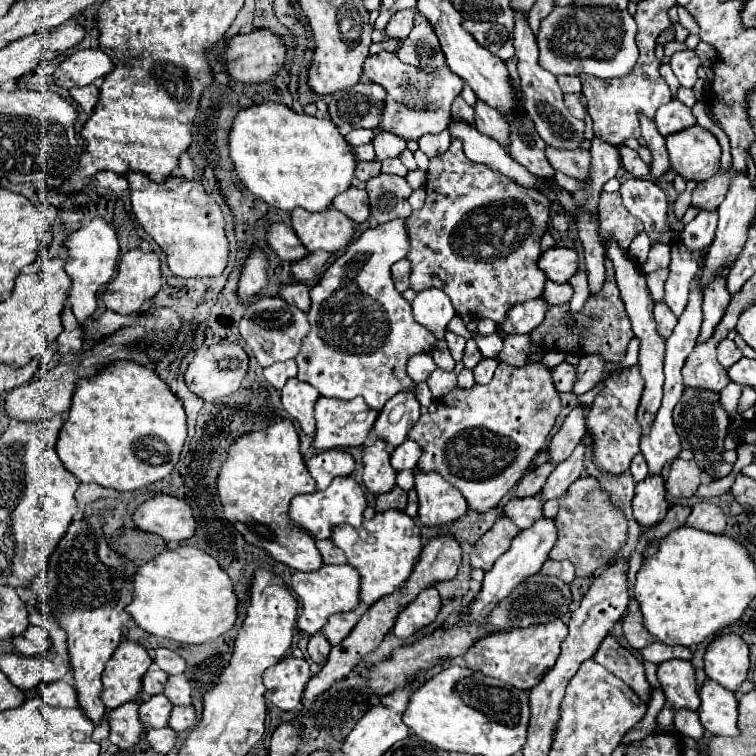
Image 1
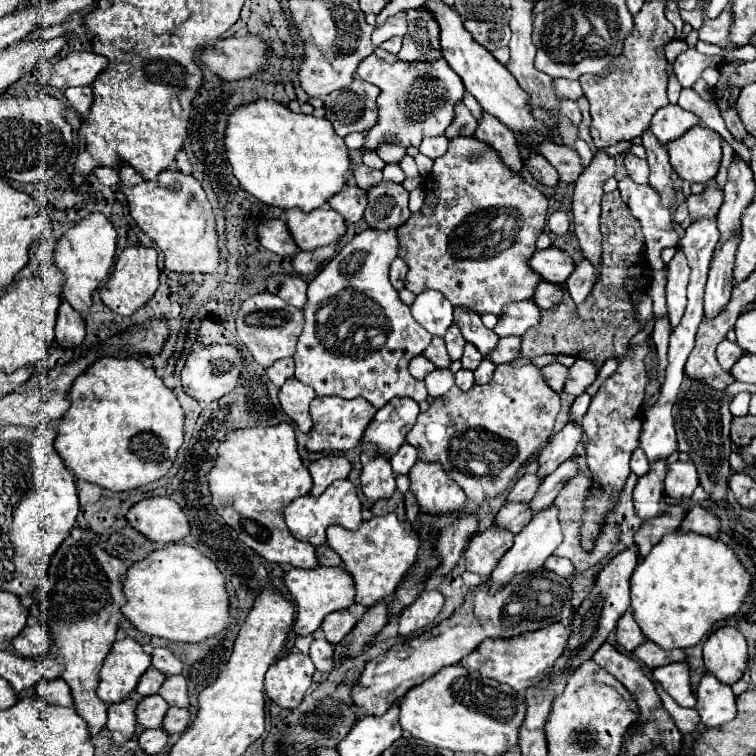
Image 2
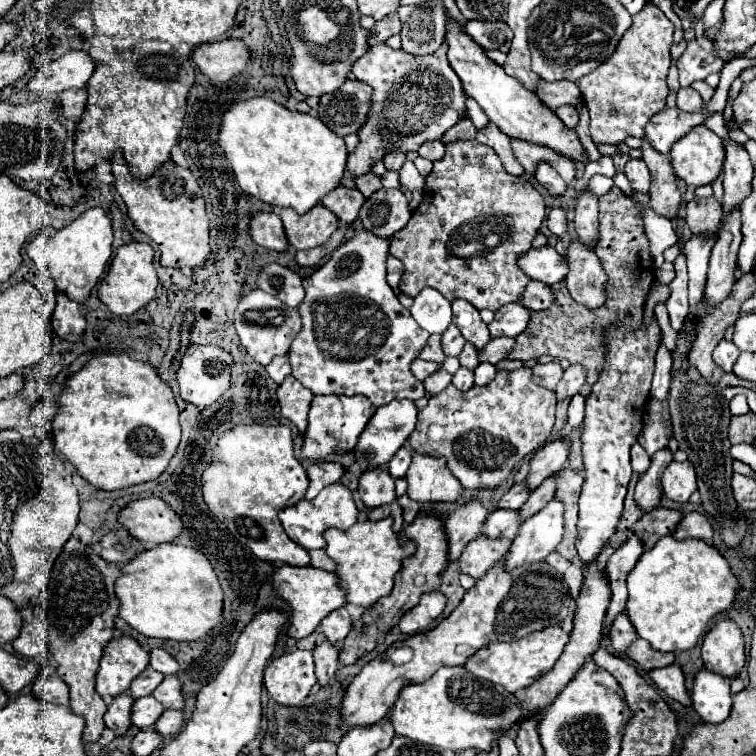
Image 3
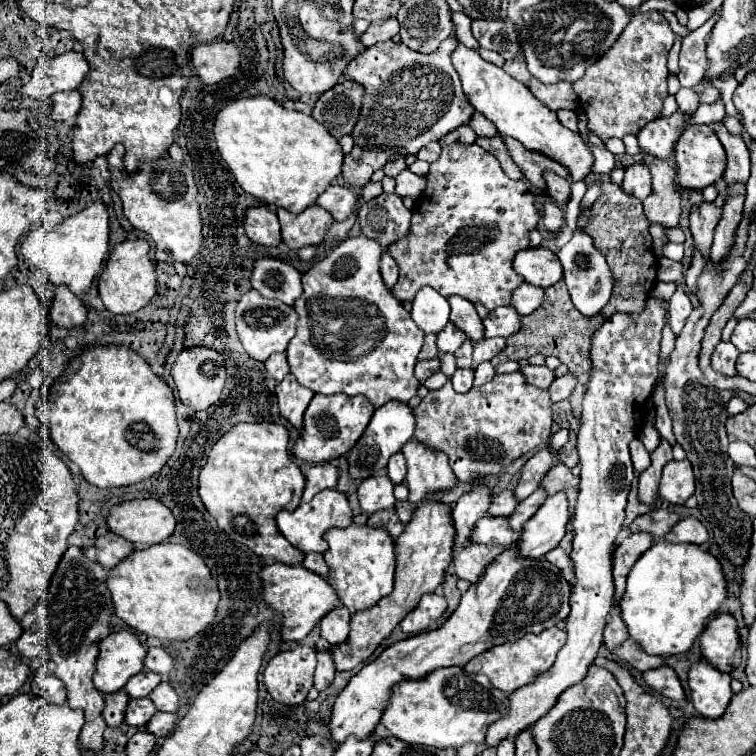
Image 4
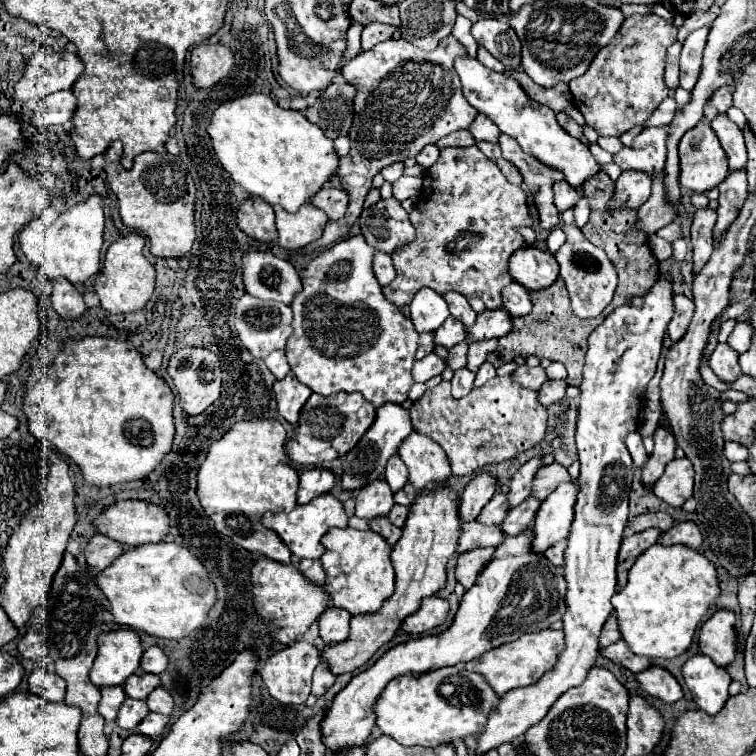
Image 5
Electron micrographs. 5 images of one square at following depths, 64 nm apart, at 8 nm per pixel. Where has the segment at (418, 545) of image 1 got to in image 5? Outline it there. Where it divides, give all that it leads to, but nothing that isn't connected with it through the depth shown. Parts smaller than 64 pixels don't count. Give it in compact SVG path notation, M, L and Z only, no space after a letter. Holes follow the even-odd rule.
M330 528L322 536L322 546L326 552L320 562L326 572L324 590L328 592L336 608L356 614L374 614L382 608L394 592L394 568L390 562L388 542L372 530L354 530L354 528Z

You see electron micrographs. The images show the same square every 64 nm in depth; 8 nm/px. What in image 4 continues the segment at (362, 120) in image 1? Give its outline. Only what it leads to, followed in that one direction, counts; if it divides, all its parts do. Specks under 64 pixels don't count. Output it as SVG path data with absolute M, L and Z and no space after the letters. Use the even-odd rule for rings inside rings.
M344 78L336 88L324 92L312 116L320 122L334 138L342 138L352 132L358 116L360 116L360 100L364 96L364 88L348 78Z

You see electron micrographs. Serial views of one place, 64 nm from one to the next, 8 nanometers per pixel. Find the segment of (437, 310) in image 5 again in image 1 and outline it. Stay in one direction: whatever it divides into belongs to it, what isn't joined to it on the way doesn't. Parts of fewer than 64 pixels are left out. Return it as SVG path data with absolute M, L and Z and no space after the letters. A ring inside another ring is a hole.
M422 290L412 302L412 314L418 324L432 330L436 338L444 338L446 326L456 316L450 298L442 290Z

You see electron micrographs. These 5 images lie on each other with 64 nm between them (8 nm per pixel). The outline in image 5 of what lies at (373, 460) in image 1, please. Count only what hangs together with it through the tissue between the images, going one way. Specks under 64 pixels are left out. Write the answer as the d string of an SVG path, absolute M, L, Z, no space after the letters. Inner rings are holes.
M384 478L364 486L356 496L356 516L364 520L386 516L392 506L394 506L392 490L388 488Z

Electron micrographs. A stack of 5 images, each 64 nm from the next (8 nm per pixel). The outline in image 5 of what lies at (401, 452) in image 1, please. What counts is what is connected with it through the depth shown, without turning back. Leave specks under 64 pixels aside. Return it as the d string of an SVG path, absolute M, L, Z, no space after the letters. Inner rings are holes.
M394 454L388 464L386 464L386 472L384 472L384 480L388 482L388 486L392 488L392 492L398 492L406 486L408 482L408 470L404 466L404 462L400 460L398 454Z

